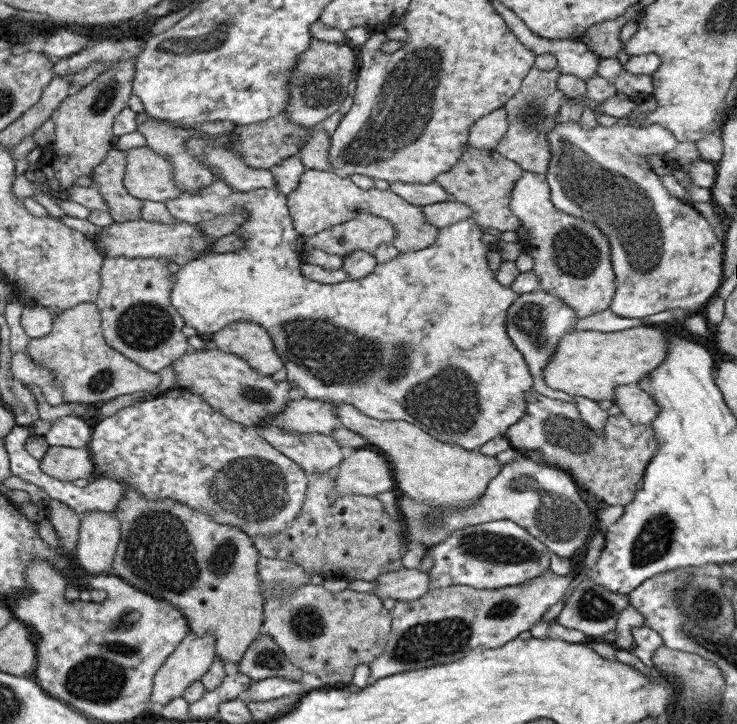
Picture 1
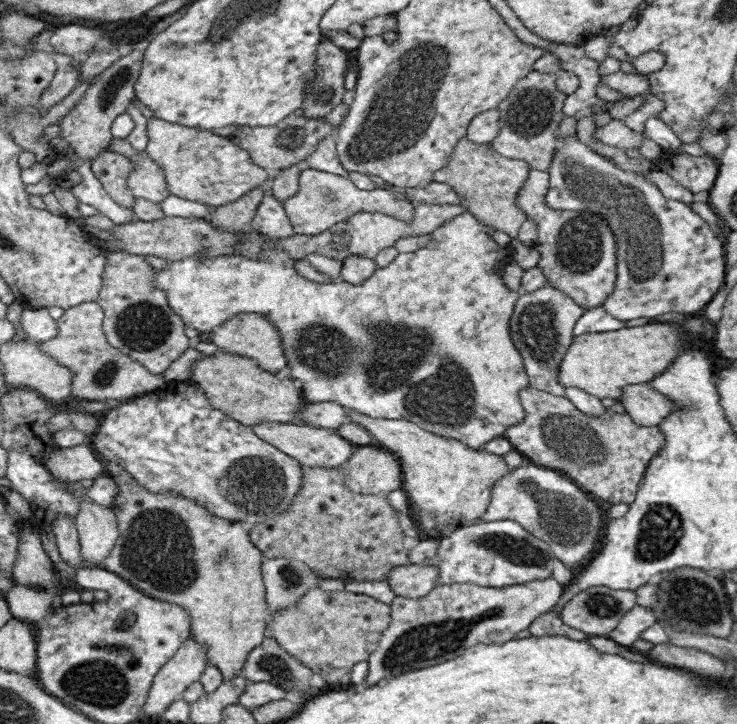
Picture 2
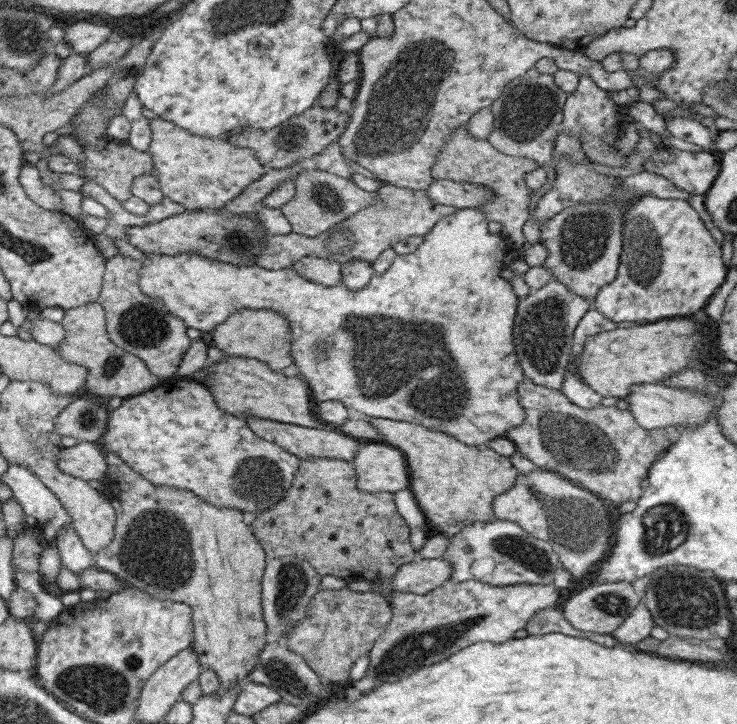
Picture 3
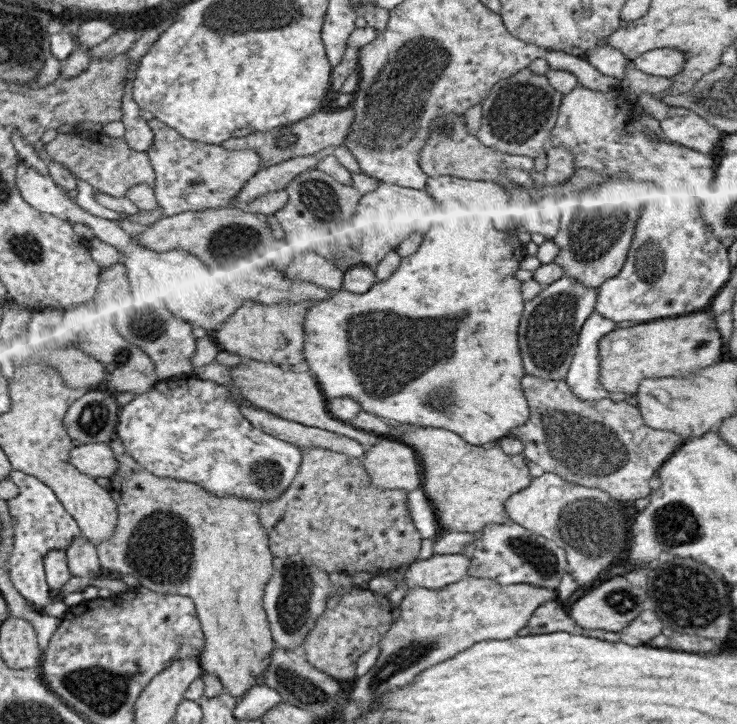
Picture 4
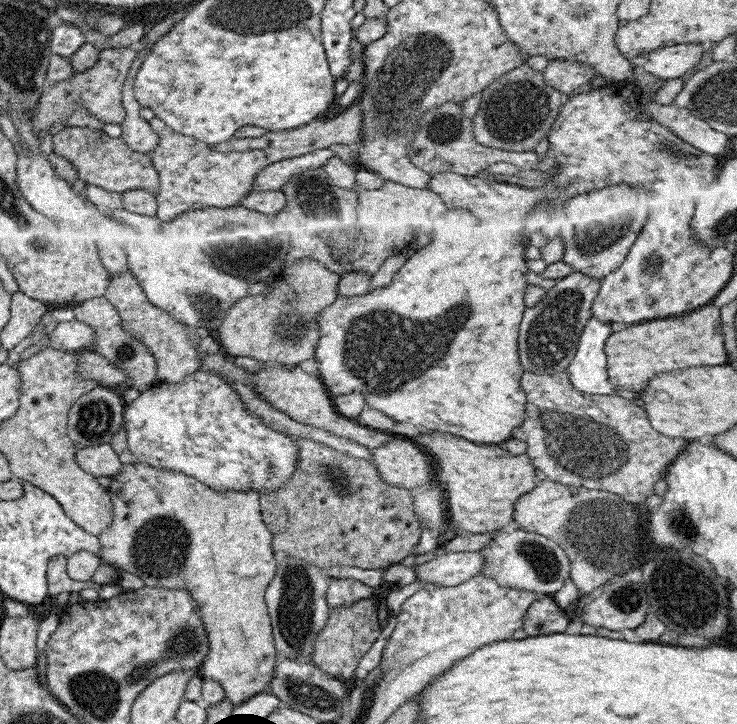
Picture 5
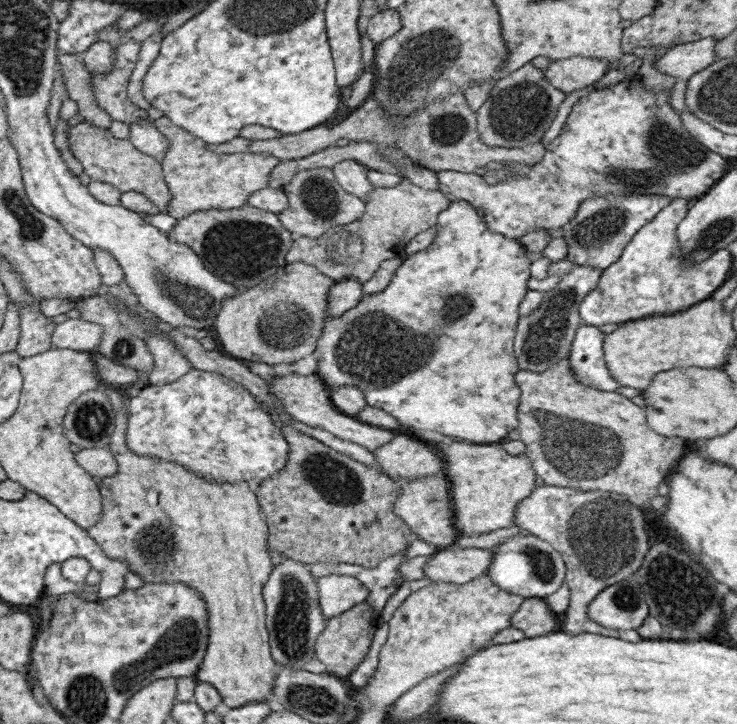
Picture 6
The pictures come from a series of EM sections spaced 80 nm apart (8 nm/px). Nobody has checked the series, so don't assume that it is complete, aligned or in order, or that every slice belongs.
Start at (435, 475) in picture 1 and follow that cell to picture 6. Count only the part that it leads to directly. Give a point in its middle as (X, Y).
(486, 484)

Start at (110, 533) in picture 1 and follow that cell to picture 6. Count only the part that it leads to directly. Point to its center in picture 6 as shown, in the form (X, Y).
(30, 447)

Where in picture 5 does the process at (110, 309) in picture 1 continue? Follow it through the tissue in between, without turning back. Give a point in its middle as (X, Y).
(175, 357)

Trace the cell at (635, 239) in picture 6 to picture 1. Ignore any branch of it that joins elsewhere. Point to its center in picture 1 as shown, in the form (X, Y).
(664, 256)

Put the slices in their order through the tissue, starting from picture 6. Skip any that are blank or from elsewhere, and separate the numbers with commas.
6, 5, 4, 3, 2, 1

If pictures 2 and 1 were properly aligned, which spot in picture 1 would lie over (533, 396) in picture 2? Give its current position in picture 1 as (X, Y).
(533, 396)

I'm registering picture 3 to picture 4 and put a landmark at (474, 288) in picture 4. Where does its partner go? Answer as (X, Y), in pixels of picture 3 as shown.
(469, 289)

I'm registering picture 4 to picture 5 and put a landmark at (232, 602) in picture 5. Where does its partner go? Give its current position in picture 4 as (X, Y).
(232, 601)

